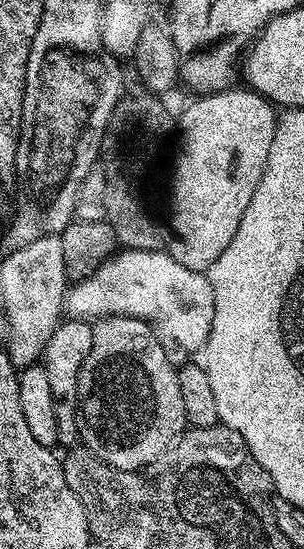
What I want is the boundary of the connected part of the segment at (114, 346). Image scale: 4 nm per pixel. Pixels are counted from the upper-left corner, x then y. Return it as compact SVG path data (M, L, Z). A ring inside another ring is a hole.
M107 315L102 319L96 320L91 326L93 341L89 347L89 353L81 363L81 371L77 379L77 395L79 403L77 406L78 416L75 418L79 428L79 441L99 460L111 465L114 469L124 469L133 471L134 469L143 469L149 463L153 463L171 444L178 438L179 434L188 428L185 419L185 406L181 400L181 391L177 387L176 366L171 365L166 358L163 350L164 342L160 334L148 322L140 321L138 317L124 317L122 315Z

